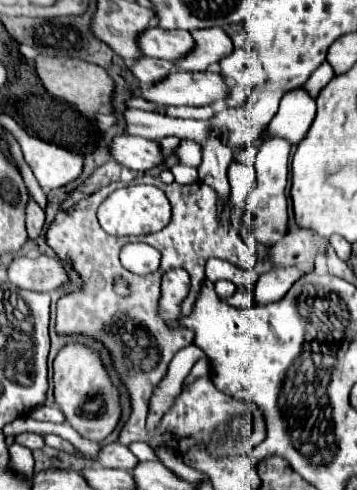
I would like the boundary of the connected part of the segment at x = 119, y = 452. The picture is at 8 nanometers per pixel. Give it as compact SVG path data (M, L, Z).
M114 442L114 444L104 444L100 454L98 454L98 462L104 468L120 468L120 470L134 470L134 466L138 464L138 458L128 450L128 446Z

